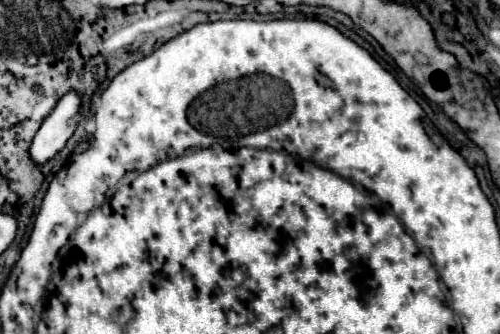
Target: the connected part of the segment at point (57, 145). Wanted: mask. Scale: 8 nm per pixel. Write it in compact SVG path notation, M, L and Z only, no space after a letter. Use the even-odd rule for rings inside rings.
M72 89L58 101L54 111L44 119L30 147L30 155L36 163L46 163L66 145L66 141L78 127L80 105L82 95Z

